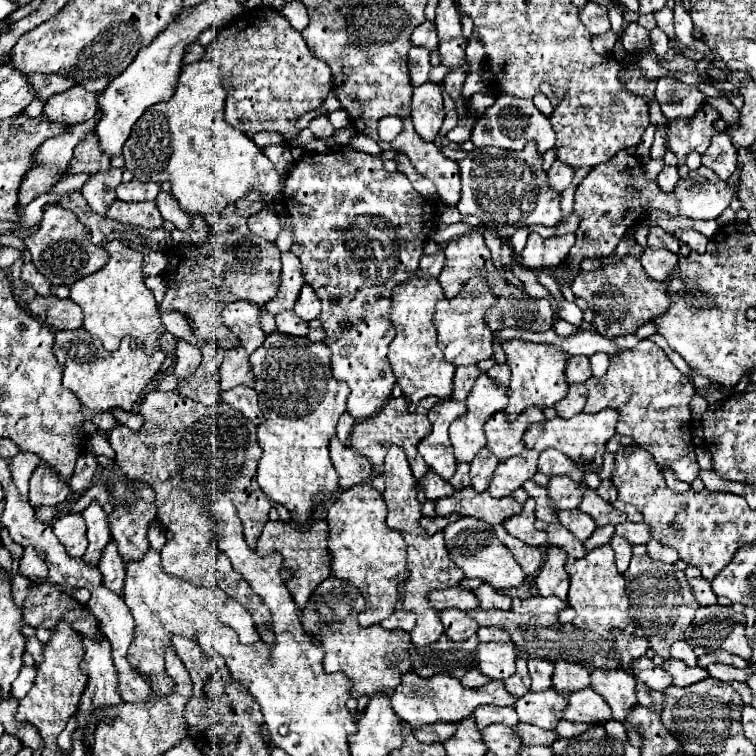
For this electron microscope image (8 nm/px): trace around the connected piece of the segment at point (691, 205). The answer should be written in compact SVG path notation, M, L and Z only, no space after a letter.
M700 166L698 170L692 170L688 178L680 178L676 188L674 188L676 204L678 204L678 214L692 218L692 220L716 220L730 204L732 198L736 198L736 188L726 186L724 180L720 180L710 168Z

